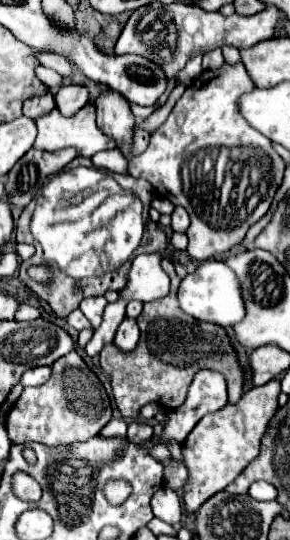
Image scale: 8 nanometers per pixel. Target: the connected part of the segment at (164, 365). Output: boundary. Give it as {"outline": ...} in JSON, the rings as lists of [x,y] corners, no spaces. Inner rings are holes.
{"outline":[[[163,259],[163,269],[171,277],[171,291],[167,297],[143,303],[143,311],[137,317],[141,329],[139,347],[131,353],[119,351],[113,343],[101,351],[101,367],[111,375],[111,389],[117,403],[117,409],[123,417],[135,419],[143,405],[157,403],[167,409],[177,409],[183,405],[191,379],[201,369],[215,369],[225,375],[229,389],[229,403],[233,405],[243,393],[243,369],[239,367],[237,353],[231,347],[231,341],[223,327],[213,323],[199,323],[179,309],[177,287],[181,279],[175,273],[175,267],[169,259]],[[163,321],[163,335],[161,335]],[[163,349],[163,353],[161,353]]]}

